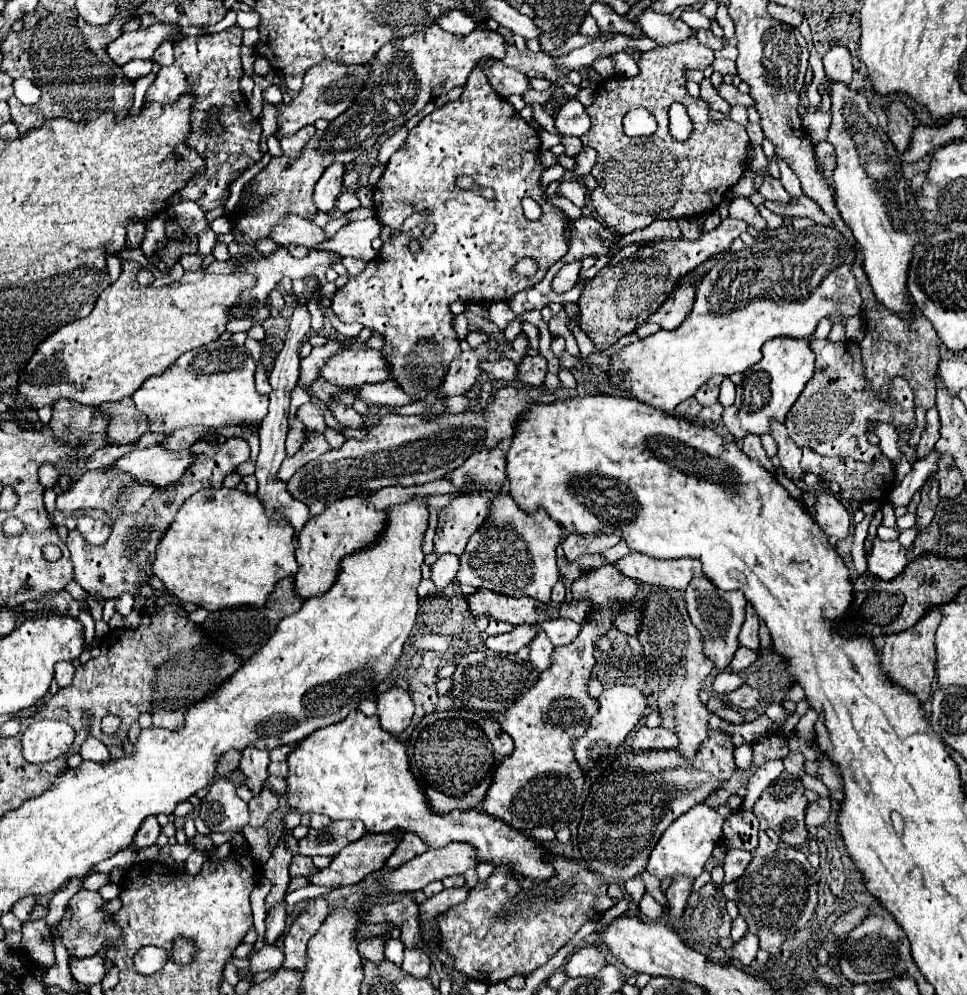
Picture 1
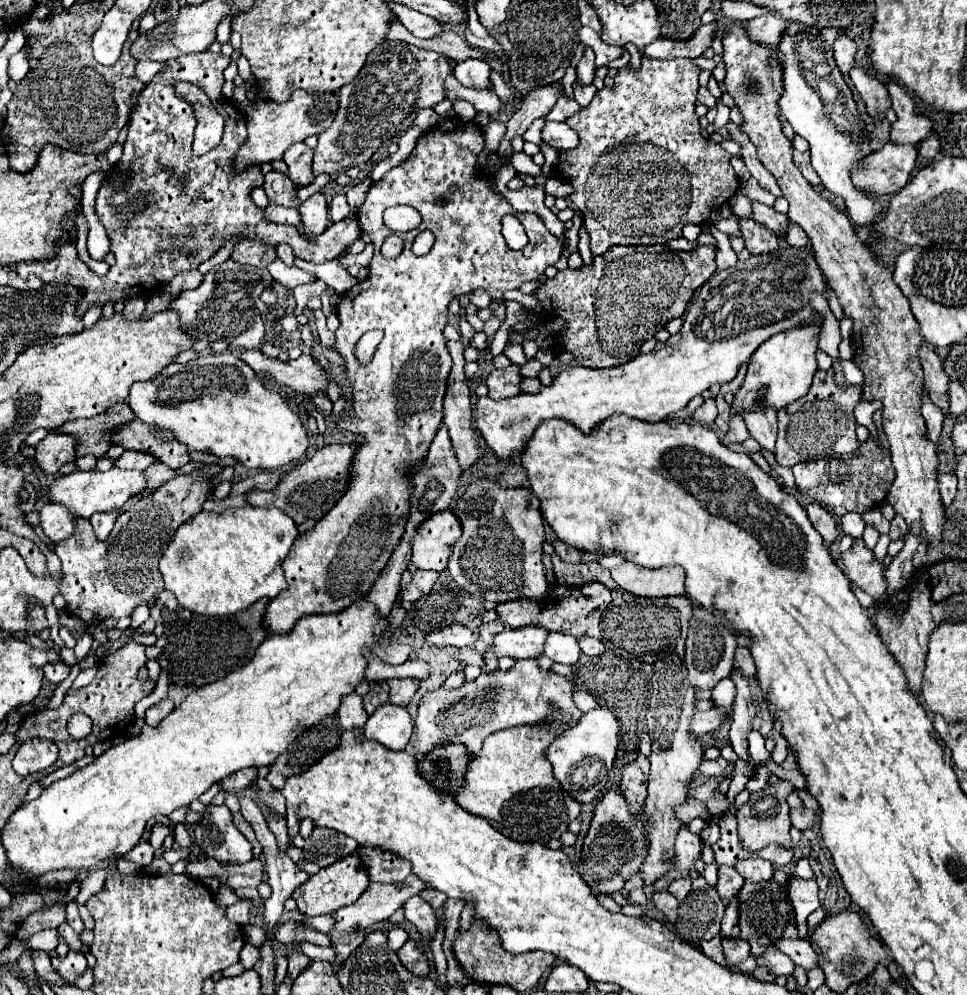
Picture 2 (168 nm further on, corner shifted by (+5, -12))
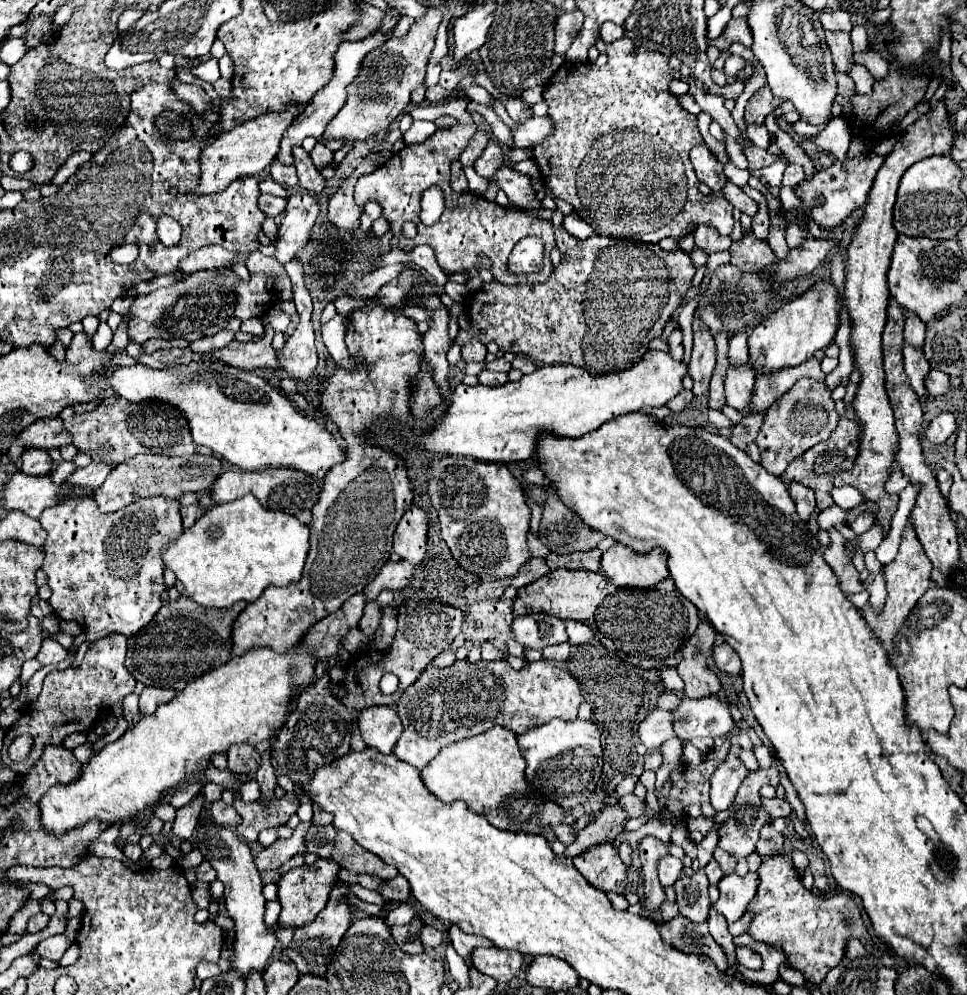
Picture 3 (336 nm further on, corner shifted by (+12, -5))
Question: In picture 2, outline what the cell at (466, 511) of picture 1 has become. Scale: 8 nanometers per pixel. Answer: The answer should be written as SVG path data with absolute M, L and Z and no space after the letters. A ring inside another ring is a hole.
M453 509L435 513L419 529L411 543L413 557L411 563L417 569L443 571L453 553L455 541L461 537L461 521Z

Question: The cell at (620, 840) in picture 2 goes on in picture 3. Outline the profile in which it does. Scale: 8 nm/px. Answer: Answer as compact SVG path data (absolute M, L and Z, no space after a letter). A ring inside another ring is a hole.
M612 844L594 846L588 852L574 858L576 870L598 890L624 894L626 866L618 858Z

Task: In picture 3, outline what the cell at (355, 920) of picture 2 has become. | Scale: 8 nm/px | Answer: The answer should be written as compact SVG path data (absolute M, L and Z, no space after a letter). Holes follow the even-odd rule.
M338 886L330 892L330 900L326 904L326 908L318 914L318 918L314 922L310 922L308 926L302 926L294 932L294 938L286 950L286 954L290 956L290 960L296 964L298 974L318 974L324 976L328 970L328 964L332 962L334 950L340 942L340 938L344 936L344 932L348 930L352 916L350 916L350 906L346 904L346 888Z

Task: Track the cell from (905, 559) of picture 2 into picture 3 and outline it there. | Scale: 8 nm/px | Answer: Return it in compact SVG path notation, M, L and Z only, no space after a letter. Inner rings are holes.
M882 572L880 574L870 574L864 582L864 590L870 592L870 606L874 612L882 612L882 606L886 602L886 582Z

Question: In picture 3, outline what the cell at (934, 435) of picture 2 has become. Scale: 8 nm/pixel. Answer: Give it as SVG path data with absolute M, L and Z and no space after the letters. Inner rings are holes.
M904 342L904 370L910 378L910 384L914 388L914 392L920 396L920 400L926 400L926 388L924 388L924 378L930 372L930 364L926 362L924 350L918 346L908 346L908 342Z

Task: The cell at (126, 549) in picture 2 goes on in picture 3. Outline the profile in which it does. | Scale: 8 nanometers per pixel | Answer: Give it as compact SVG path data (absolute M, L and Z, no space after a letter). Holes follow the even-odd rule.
M162 496L144 498L122 508L118 514L102 514L94 498L82 498L82 502L64 502L52 506L50 510L44 510L38 520L48 532L42 570L48 574L48 586L52 588L50 604L62 620L76 620L84 628L86 642L104 638L110 632L120 632L124 636L136 634L156 616L156 612L162 608L160 594L166 590L162 546L176 542L176 538L182 534L178 500Z

